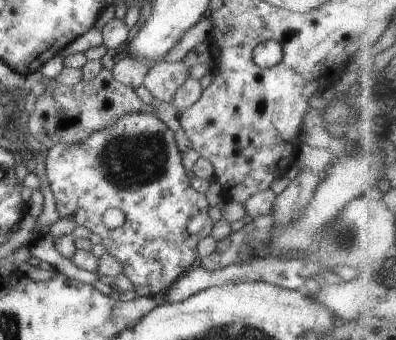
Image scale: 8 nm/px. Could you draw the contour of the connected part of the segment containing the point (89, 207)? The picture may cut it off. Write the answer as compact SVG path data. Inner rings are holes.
M127 113L120 116L109 128L92 132L84 141L78 143L57 143L47 150L46 159L44 160L44 168L46 169L45 180L49 184L49 188L55 199L55 206L58 216L65 218L73 218L75 222L90 230L95 240L103 244L106 253L114 256L122 266L122 274L128 278L133 284L132 290L136 292L139 297L153 297L163 294L172 283L187 272L187 268L193 264L193 260L198 257L196 251L196 244L201 237L206 237L210 234L214 223L207 215L207 200L205 195L193 190L190 185L190 179L181 165L181 153L175 145L175 138L165 123L163 123L156 115L151 113ZM108 208L116 208L120 210L125 217L124 223L116 229L106 229L101 222L101 215Z

